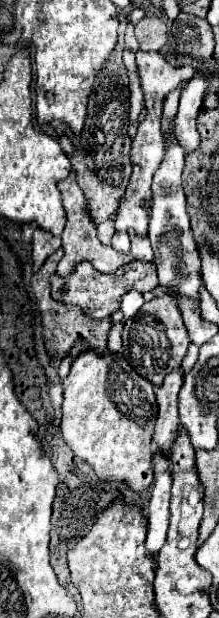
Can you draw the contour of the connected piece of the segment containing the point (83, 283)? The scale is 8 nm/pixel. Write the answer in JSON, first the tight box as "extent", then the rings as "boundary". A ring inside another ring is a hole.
{"extent":[50,260,158,318],"boundary":[[[132,260],[112,274],[102,274],[92,264],[82,262],[82,264],[76,264],[76,268],[70,276],[58,276],[58,274],[50,276],[50,284],[52,284],[54,300],[58,300],[62,304],[78,306],[90,318],[106,318],[118,310],[122,294],[126,294],[130,290],[138,290],[138,292],[154,290],[158,286],[158,276],[156,276],[156,266],[152,262],[144,262],[144,260]]]}

